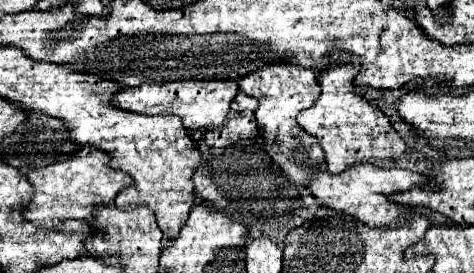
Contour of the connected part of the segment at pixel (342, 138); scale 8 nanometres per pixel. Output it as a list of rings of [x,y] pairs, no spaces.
[[[354,65],[328,67],[324,73],[320,73],[320,99],[312,109],[306,109],[298,115],[298,125],[302,125],[306,133],[314,135],[320,141],[326,155],[326,169],[332,175],[338,175],[358,163],[398,159],[406,151],[406,143],[394,131],[386,115],[354,91],[356,73],[358,67]]]

